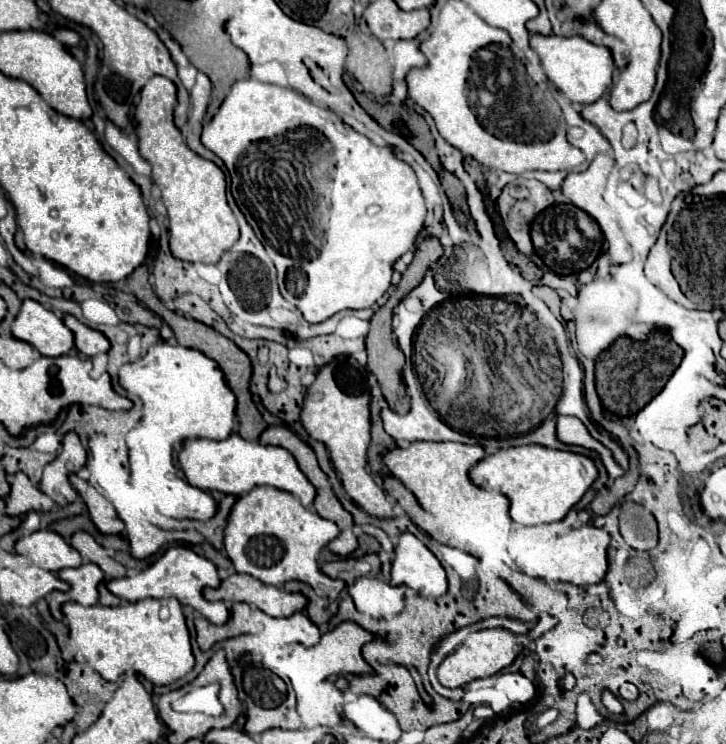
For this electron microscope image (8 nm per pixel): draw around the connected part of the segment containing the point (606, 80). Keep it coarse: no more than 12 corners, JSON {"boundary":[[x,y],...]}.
{"boundary":[[532,34],[550,82],[576,104],[612,84],[608,48]]}

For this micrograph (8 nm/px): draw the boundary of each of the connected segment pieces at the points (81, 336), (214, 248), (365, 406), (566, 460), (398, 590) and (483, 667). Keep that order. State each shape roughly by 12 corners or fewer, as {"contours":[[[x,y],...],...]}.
{"contours":[[[74,316],[64,324],[74,332],[76,350],[92,358],[108,352],[110,342],[102,332],[88,328]],[[176,86],[136,106],[140,154],[170,220],[170,250],[218,264],[240,238],[224,172],[174,126]],[[350,358],[318,370],[302,424],[326,444],[344,490],[392,518],[366,472],[368,374]],[[530,444],[470,470],[522,526],[562,520],[598,478],[584,454]],[[362,576],[348,588],[358,612],[402,614],[404,586]],[[506,628],[472,632],[438,668],[446,688],[510,666],[522,636]]]}

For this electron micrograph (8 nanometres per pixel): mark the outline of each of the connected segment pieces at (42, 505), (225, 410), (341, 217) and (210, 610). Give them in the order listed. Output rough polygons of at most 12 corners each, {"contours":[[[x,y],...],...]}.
{"contours":[[[14,476],[6,512],[50,510],[54,502],[28,480]],[[158,342],[120,368],[142,400],[130,482],[156,512],[210,520],[174,444],[226,440],[236,396],[194,348]],[[252,78],[202,144],[310,324],[414,248],[416,172]],[[172,546],[136,576],[110,580],[112,594],[138,602],[178,598],[212,624],[230,616],[202,588],[218,568],[186,546]]]}

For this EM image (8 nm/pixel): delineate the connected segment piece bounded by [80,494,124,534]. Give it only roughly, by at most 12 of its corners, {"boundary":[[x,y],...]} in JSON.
{"boundary":[[82,496],[102,534],[120,534],[124,524],[102,496]]}

